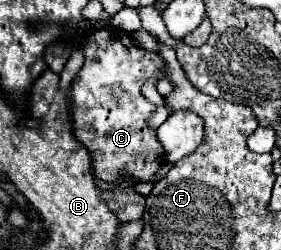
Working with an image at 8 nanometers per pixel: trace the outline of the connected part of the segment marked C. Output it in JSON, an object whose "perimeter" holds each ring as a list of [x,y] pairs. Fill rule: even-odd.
{"perimeter":[[[100,28],[92,30],[84,38],[84,66],[72,80],[72,118],[76,138],[90,150],[94,162],[94,176],[104,182],[116,182],[122,174],[130,174],[140,182],[156,182],[156,172],[164,164],[164,150],[156,138],[156,130],[148,126],[148,118],[154,114],[156,106],[144,98],[142,84],[160,74],[168,76],[166,60],[156,54],[140,48],[134,38],[122,34],[118,28]]]}

